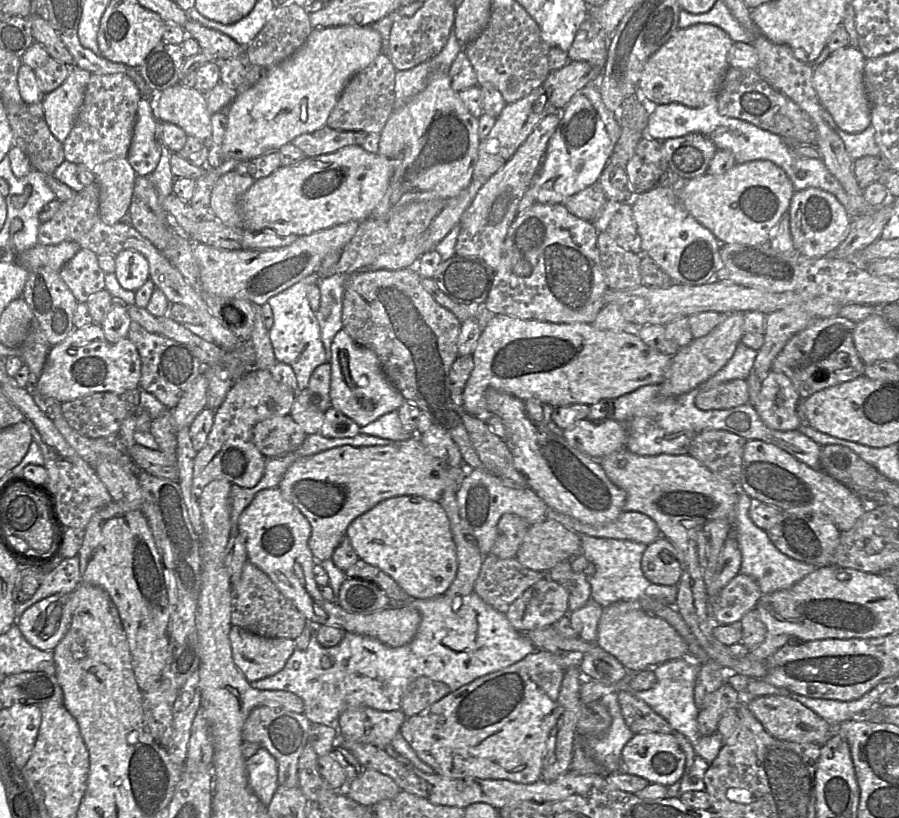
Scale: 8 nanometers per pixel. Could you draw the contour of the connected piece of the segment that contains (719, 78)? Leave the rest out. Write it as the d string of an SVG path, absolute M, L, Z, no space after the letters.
M696 24L679 29L647 61L638 93L645 102L655 105L680 103L691 108L704 107L716 101L727 70L728 54L733 41L721 28Z

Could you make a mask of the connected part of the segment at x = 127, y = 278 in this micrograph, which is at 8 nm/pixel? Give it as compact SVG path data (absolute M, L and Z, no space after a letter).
M125 249L115 256L114 274L122 288L136 292L149 279L149 264L140 252Z

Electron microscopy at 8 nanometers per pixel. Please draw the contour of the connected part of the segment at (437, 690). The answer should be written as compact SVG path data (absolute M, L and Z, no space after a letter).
M421 676L413 680L401 698L401 711L408 718L425 712L451 692L443 682Z

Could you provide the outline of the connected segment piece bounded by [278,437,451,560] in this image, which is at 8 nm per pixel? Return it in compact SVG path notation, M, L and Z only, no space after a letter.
M418 437L383 446L342 445L296 461L286 471L278 488L308 520L311 533L307 545L313 556L326 560L331 559L334 550L346 536L349 524L378 503L396 496L420 496L439 501L448 486L448 468L451 467L428 453Z

